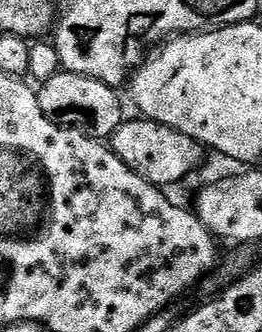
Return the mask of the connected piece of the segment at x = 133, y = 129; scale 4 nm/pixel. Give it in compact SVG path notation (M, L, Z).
M125 119L112 132L110 148L134 175L142 175L152 185L169 187L184 181L204 161L206 150L190 135L182 135L182 131L174 131L174 127L166 127L157 121L147 119Z

